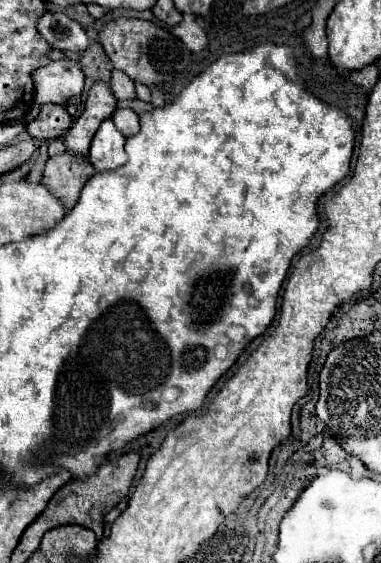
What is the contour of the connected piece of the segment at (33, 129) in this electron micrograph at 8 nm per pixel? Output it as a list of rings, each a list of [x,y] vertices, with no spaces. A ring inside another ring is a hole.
[[[42,105],[36,119],[26,125],[26,131],[38,139],[58,139],[66,129],[70,129],[72,117],[62,105]]]

